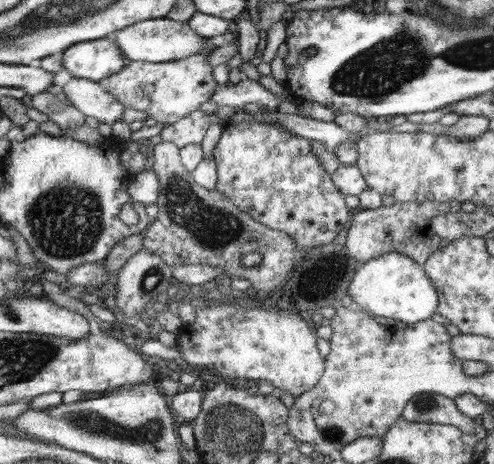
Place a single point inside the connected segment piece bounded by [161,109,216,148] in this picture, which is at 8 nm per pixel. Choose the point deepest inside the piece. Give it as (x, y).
(190, 130)

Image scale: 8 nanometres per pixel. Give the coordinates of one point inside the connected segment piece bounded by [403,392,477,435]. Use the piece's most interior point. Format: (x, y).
(433, 408)

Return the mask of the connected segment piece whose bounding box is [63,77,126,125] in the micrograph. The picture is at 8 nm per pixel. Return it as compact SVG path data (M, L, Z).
M72 77L64 86L63 94L80 112L94 116L100 123L113 125L121 120L125 105L114 99L98 82Z

